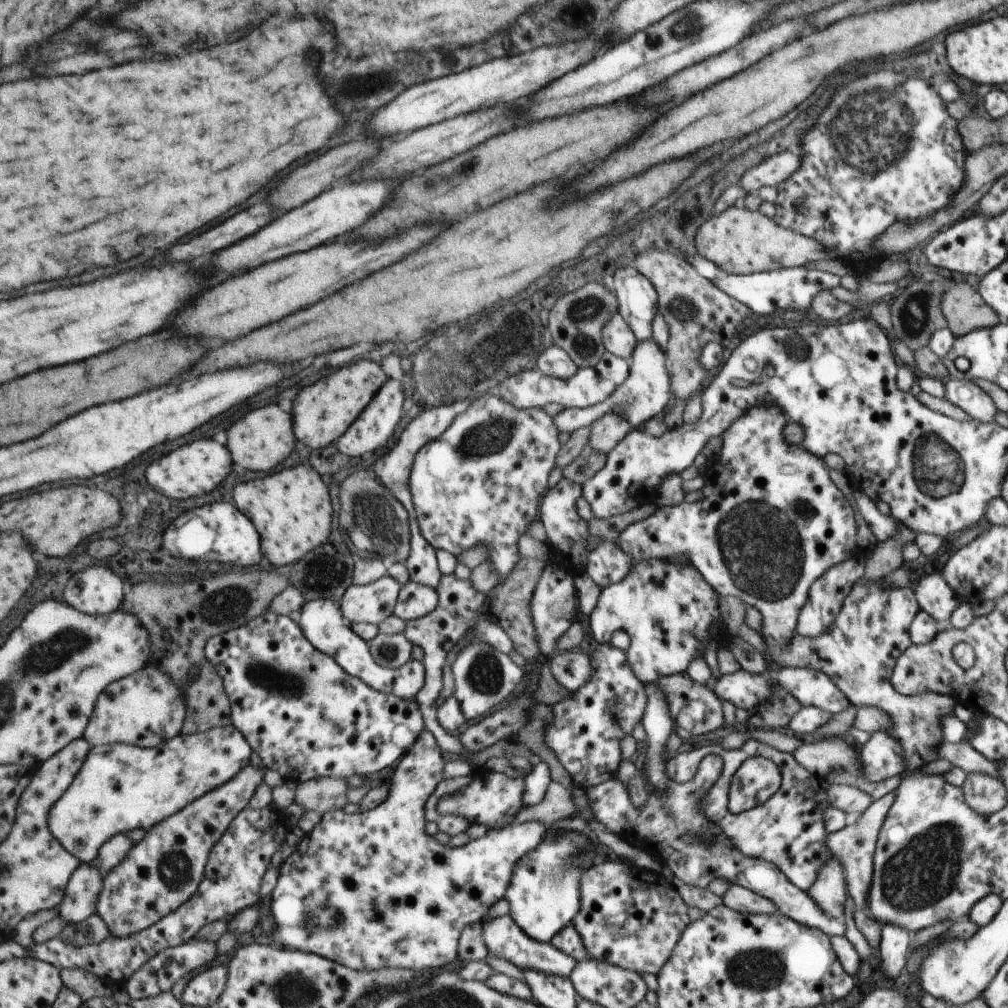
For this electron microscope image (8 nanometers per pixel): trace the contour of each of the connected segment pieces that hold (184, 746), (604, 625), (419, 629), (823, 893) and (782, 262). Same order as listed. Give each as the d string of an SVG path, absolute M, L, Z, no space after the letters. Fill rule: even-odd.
M234 725L213 728L201 734L181 733L173 740L164 741L157 748L143 748L125 743L92 747L72 786L49 812L51 832L81 862L93 862L98 859L101 847L116 834L129 833L133 829L153 828L169 816L181 812L195 800L233 780L243 768L251 765L253 753L248 738Z
M649 559L641 562L633 562L632 570L628 573L628 576L625 576L625 579L601 589L599 598L597 598L597 604L595 604L593 612L589 614L587 618L587 626L589 626L589 637L592 637L594 640L593 644L597 645L610 644L611 635L617 630L626 632L630 638L629 648L626 650L628 664L632 667L632 671L635 675L647 686L648 683L653 683L657 678L661 678L661 676L683 673L687 668L687 664L689 664L693 658L703 658L703 652L705 652L707 644L711 640L709 631L713 621L722 622L721 616L719 616L719 594L704 580L700 572L697 572L692 565L688 565L687 563Z
M455 574L441 575L441 582L439 586L435 586L434 590L435 594L437 594L435 610L426 614L423 618L405 621L405 628L402 632L402 635L413 646L419 646L423 650L421 662L424 665L424 686L420 689L420 692L417 692L414 699L419 705L421 716L424 717L425 728L435 737L440 750L451 752L451 754L459 754L465 760L471 760L475 756L471 752L467 752L465 748L461 748L459 737L448 734L438 725L435 700L440 696L442 687L441 668L443 668L448 651L463 636L466 636L466 633L473 628L476 621L482 616L488 596L481 592L475 592L468 579L455 578Z
M833 855L821 866L815 882L806 893L821 912L825 912L829 918L843 922L844 903L848 899L848 891L841 864Z
M740 204L725 208L717 216L705 220L694 236L694 247L699 256L733 275L772 271L787 266L804 267L815 260L833 259L833 254L825 252L825 248L813 238L785 230L759 210L747 210Z

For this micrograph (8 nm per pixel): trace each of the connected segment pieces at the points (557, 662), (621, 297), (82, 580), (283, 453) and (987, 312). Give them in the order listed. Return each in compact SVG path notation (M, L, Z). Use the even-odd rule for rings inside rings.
M580 650L557 652L549 662L551 676L559 686L575 692L589 680L589 657Z
M625 266L625 268L619 268L617 272L614 272L610 283L618 304L619 316L633 332L637 344L650 339L652 336L652 320L657 313L657 292L653 288L652 282L632 266Z
M91 566L69 580L63 600L91 616L107 616L122 608L123 579L103 566Z
M279 404L263 406L249 412L229 430L229 448L233 448L233 460L237 460L239 466L253 472L271 472L273 466L281 464L291 456L295 444L297 438L293 432L293 414L285 412Z
M957 283L941 296L941 314L954 337L968 335L980 328L991 328L1000 323L993 309L985 304L978 292L968 283Z

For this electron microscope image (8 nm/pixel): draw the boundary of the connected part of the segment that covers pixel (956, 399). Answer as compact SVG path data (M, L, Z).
M950 379L943 383L945 398L969 415L970 419L988 423L994 421L997 409L991 398L971 381Z

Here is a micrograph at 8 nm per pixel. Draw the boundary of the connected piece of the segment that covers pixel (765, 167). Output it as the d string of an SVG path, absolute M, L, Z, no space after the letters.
M779 152L765 158L765 164L761 162L759 166L745 172L737 182L737 186L743 188L746 193L756 192L763 185L776 188L777 184L789 179L797 168L800 168L800 158L797 158L797 154Z

